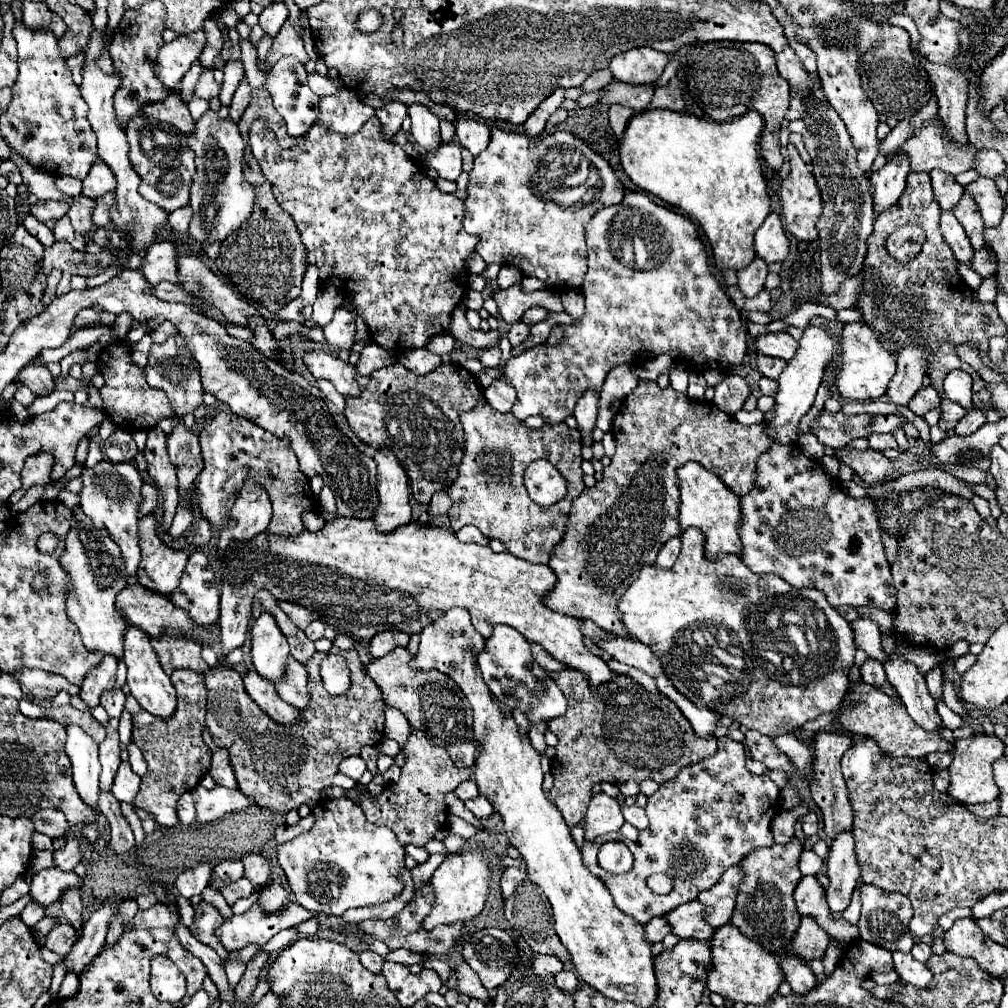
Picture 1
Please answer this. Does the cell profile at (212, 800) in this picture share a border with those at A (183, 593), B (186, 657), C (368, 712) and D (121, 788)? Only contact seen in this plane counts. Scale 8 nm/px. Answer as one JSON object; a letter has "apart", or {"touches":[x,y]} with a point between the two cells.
{"A":"apart","B":"apart","C":{"touches":[247,796]},"D":"apart"}

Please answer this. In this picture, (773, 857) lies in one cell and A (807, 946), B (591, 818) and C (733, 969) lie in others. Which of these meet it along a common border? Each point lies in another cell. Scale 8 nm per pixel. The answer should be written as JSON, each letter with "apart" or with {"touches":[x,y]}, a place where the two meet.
{"A":{"touches":[796,931]},"B":"apart","C":{"touches":[752,938]}}

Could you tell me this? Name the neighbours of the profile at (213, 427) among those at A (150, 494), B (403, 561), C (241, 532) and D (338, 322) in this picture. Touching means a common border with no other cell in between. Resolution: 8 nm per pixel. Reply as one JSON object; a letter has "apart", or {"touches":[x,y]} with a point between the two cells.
{"A":"apart","B":{"touches":[286,536]},"C":{"touches":[236,499]},"D":"apart"}

